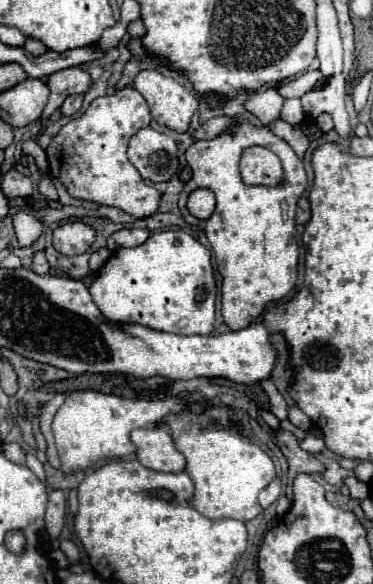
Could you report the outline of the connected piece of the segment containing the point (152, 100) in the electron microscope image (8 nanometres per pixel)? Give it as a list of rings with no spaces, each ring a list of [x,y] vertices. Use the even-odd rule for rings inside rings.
[[[157,69],[139,71],[133,87],[145,97],[151,117],[159,125],[165,125],[179,133],[187,131],[193,113],[199,109],[197,95]]]

